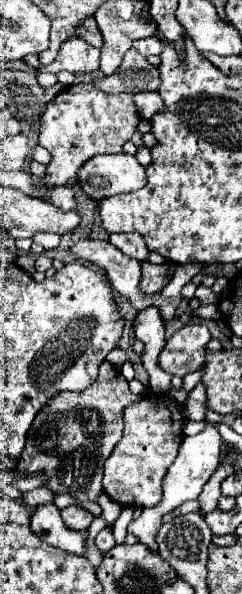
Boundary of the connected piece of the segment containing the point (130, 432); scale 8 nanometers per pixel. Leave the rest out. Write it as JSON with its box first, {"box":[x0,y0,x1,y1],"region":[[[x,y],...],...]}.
{"box":[103,394,183,506],"region":[[[143,394],[141,400],[125,410],[125,430],[121,442],[115,446],[111,456],[103,468],[103,492],[121,506],[155,506],[161,502],[161,482],[169,464],[177,458],[177,450],[183,440],[183,412],[179,404],[169,400],[167,396]]]}

